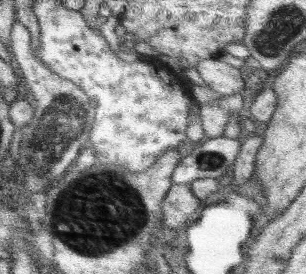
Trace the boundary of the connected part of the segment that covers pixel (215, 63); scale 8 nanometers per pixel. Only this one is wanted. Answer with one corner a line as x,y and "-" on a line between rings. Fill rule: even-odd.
220,58
201,60
195,69
207,86
220,95
243,92
244,81
240,69
224,63

